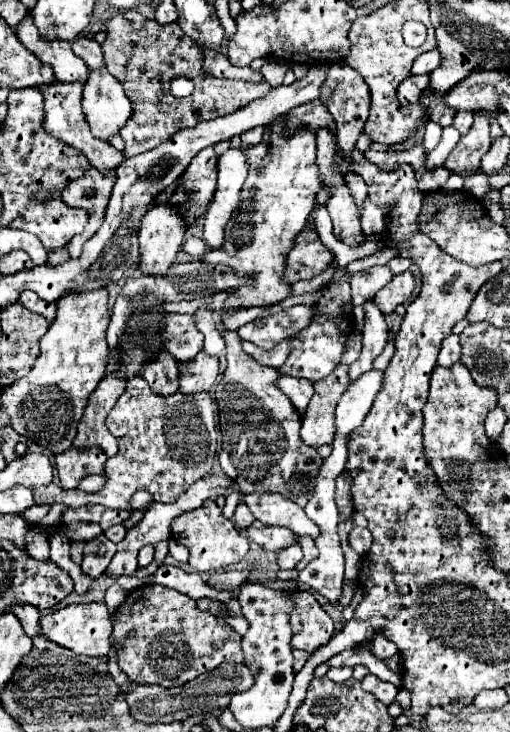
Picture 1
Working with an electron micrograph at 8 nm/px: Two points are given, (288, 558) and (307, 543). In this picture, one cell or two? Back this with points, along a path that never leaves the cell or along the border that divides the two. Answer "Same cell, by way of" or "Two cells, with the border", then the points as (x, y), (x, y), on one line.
Two cells, with the border (294, 570), (294, 568), (300, 563), (300, 560), (302, 560), (303, 558), (302, 549), (298, 543)

